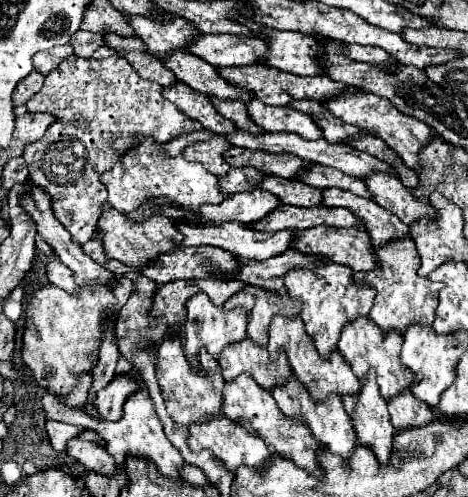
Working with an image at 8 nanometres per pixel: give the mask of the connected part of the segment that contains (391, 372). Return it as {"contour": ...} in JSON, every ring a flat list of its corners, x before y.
{"contour":[[357,318,357,322,351,322,349,326,345,326,339,342,339,352,359,380,365,380,369,368,375,368,381,396,389,402,395,396,399,396,403,390,409,390,413,382,417,382,417,376,399,360,401,344,403,344,401,334,381,334,381,330,377,330,377,326,369,322,369,318]]}

